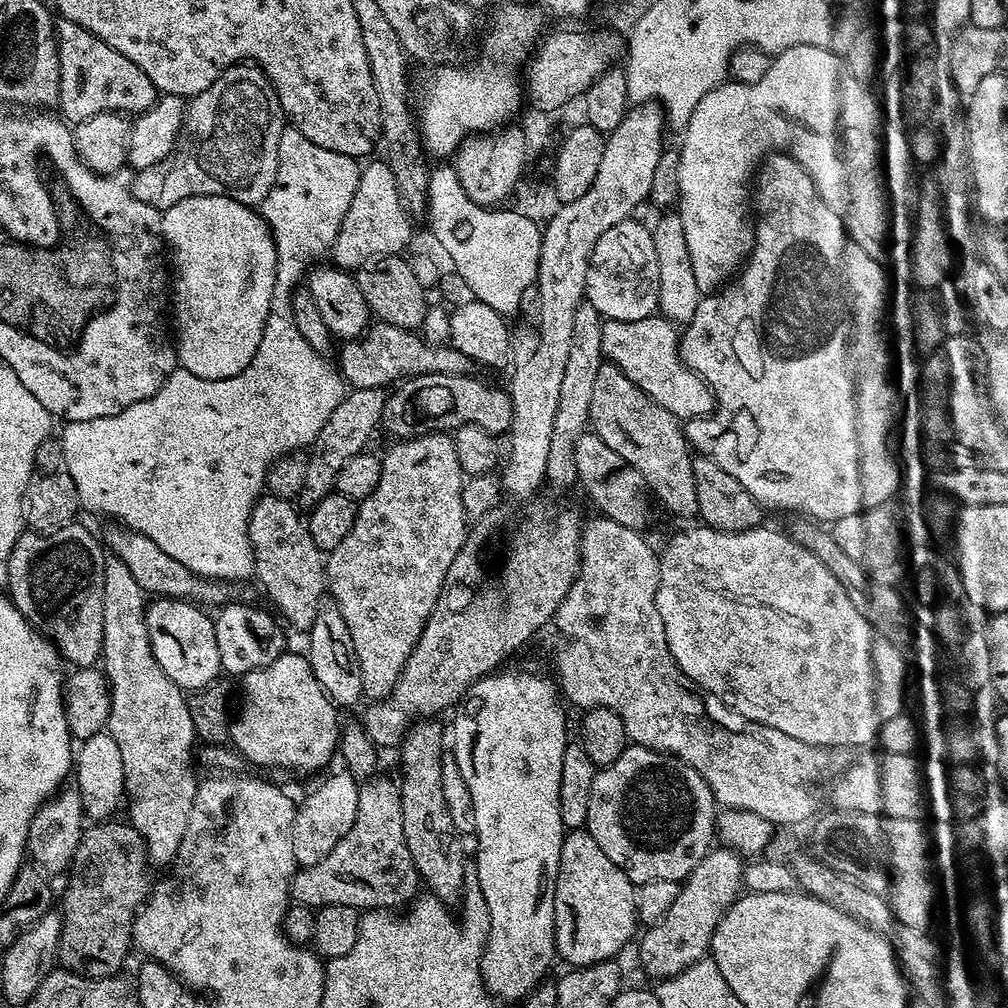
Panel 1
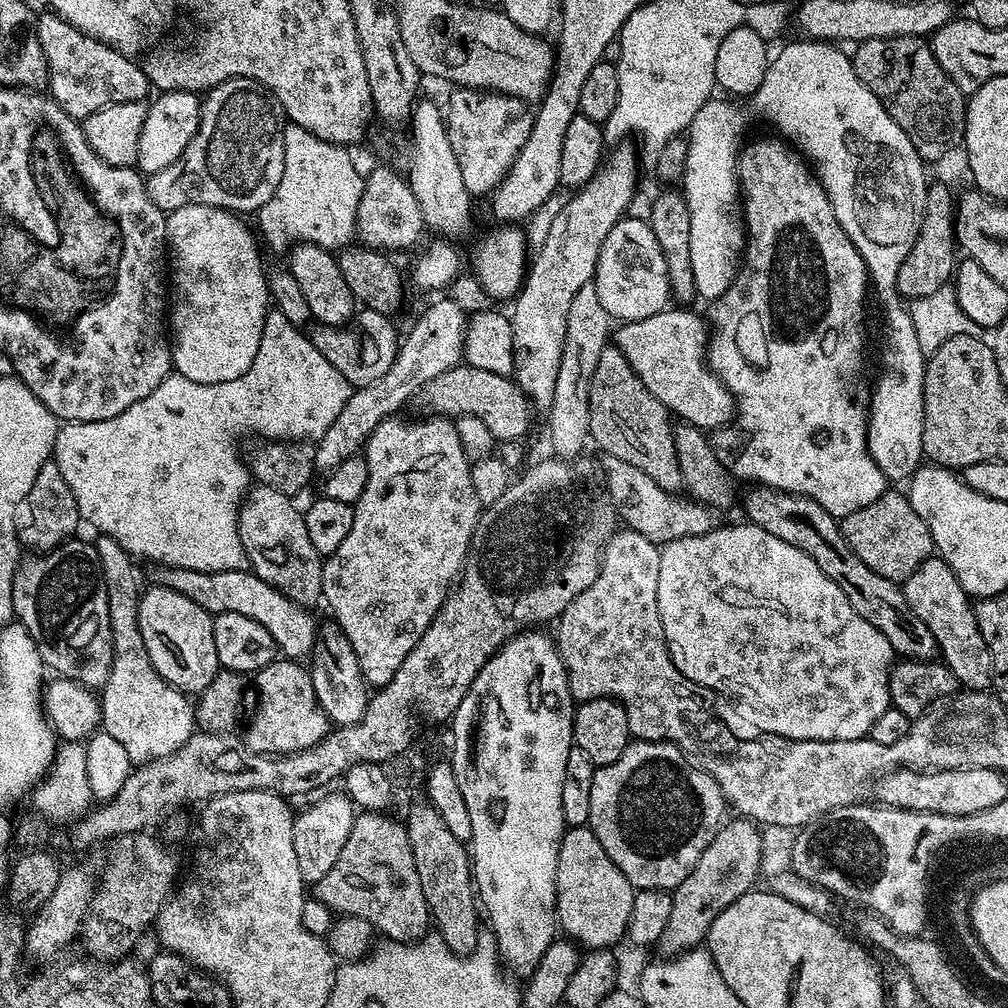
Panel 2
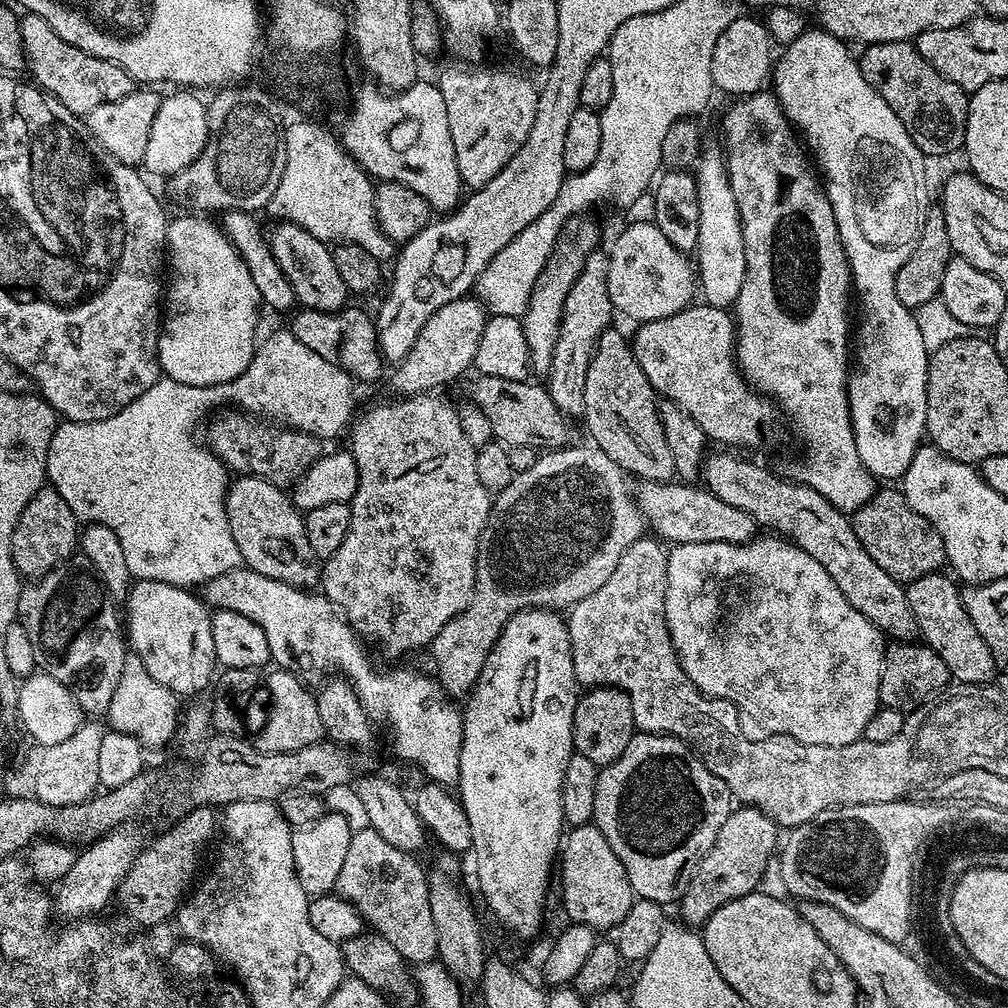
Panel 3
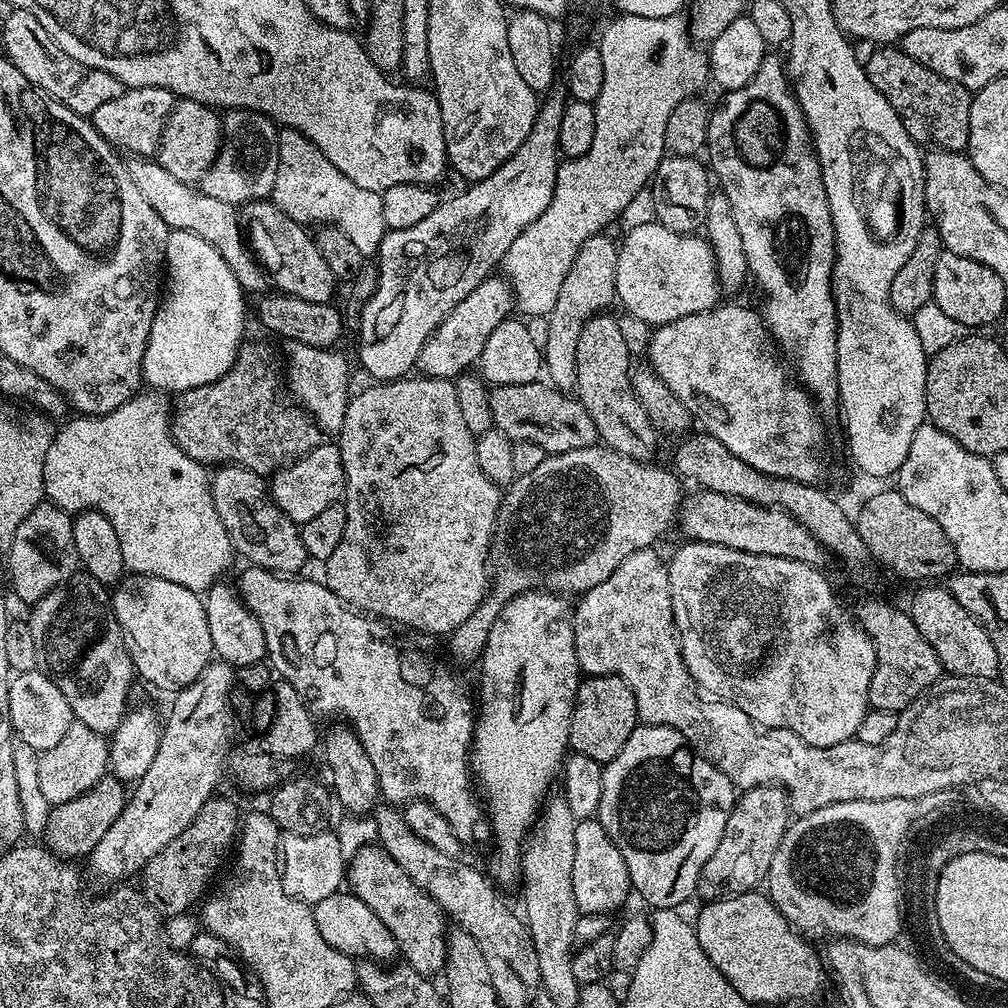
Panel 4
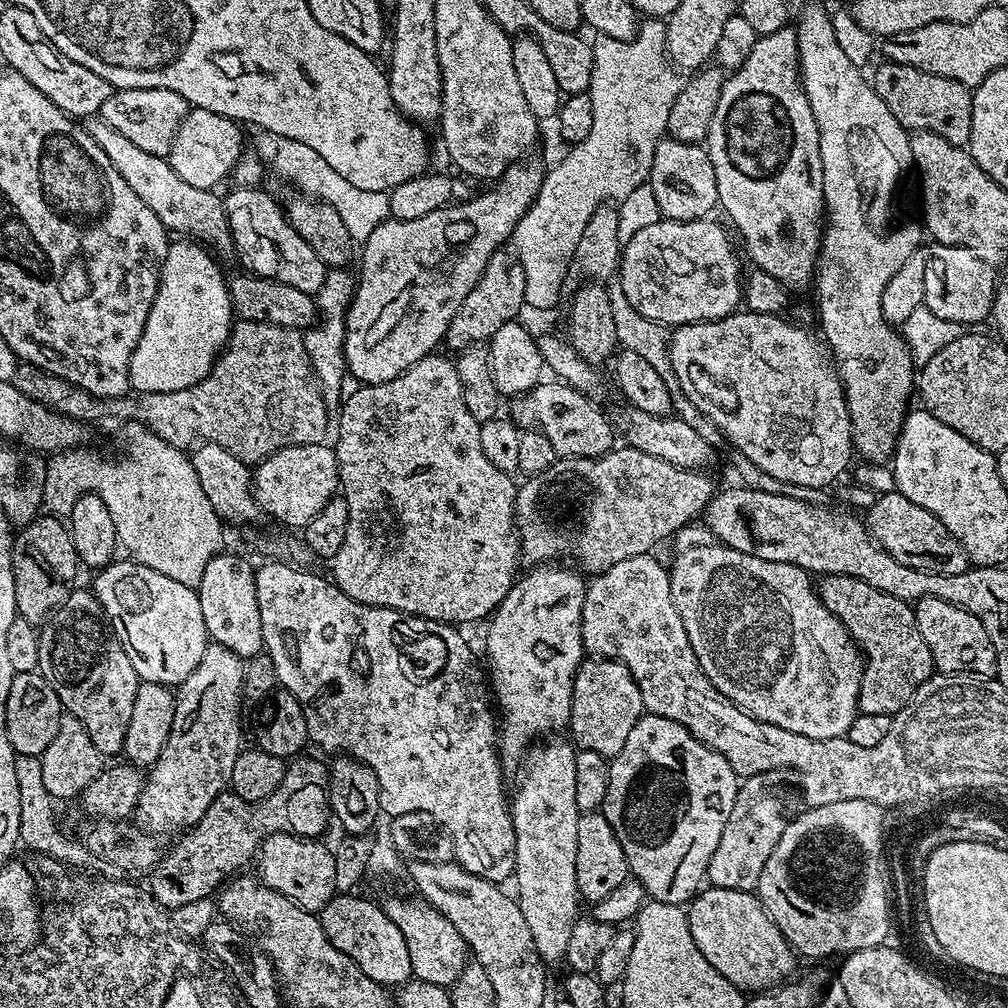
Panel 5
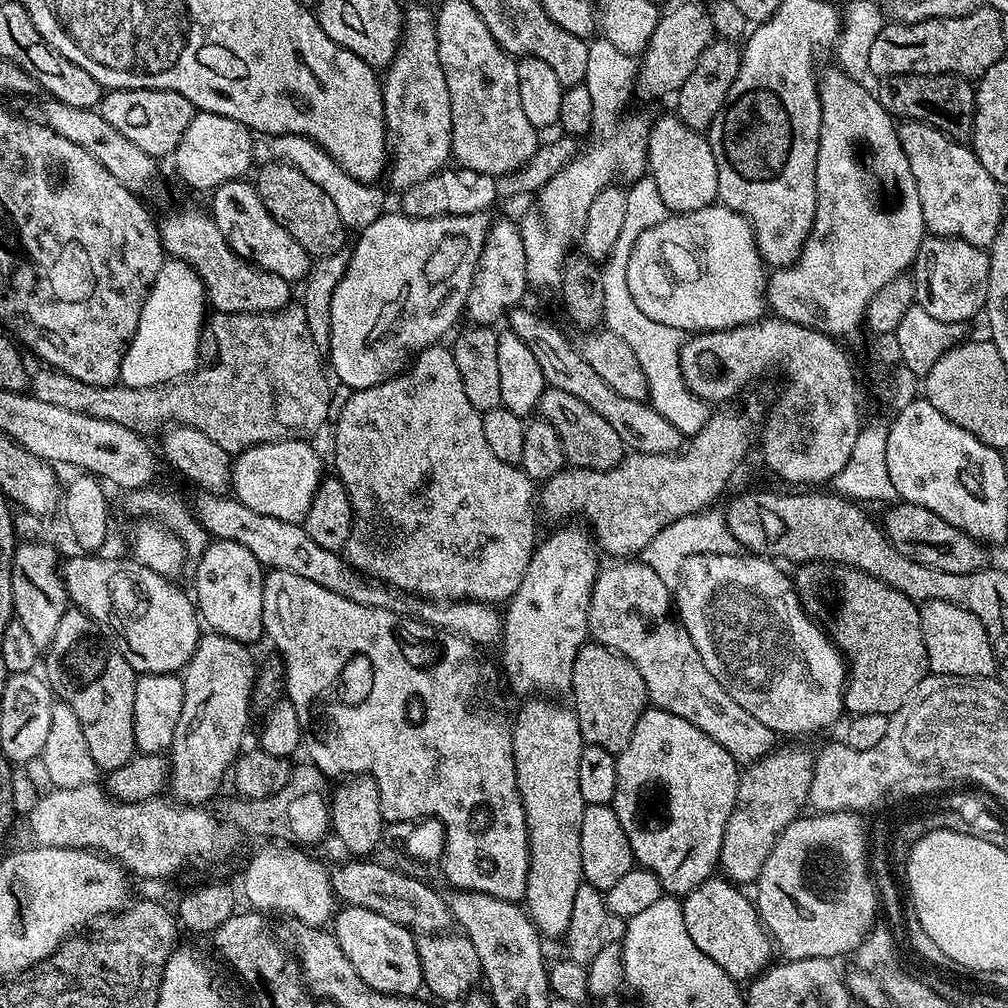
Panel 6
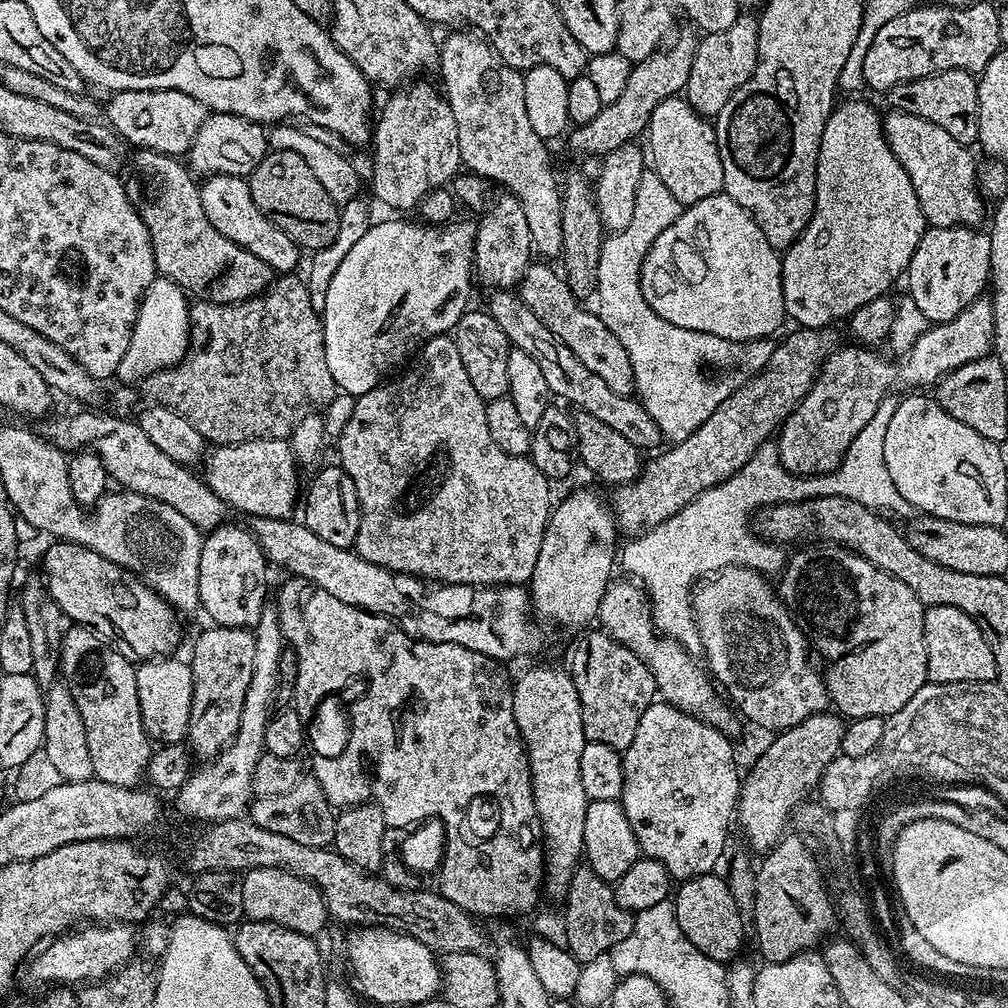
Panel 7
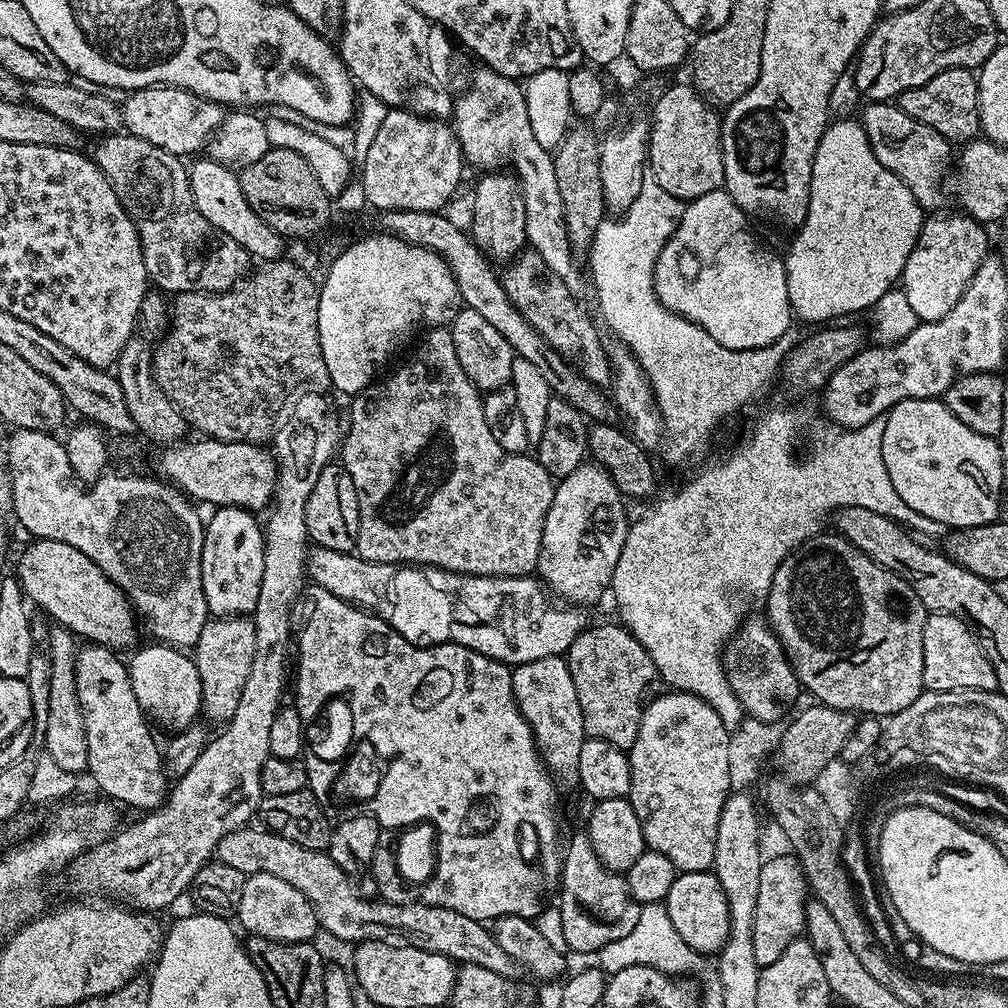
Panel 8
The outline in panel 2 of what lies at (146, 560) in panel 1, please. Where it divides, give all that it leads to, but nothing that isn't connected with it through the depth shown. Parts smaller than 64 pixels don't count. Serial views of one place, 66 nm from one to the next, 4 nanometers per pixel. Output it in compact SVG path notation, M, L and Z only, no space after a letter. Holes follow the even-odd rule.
M160 566L155 570L157 578L160 579L157 581L163 587L190 598L190 602L198 602L198 606L212 613L213 617L221 616L223 612L233 612L246 618L254 618L254 622L266 626L266 630L270 630L270 638L274 638L281 657L297 662L311 657L317 637L318 620L311 616L313 613L309 609L301 604L295 604L286 594L282 594L274 586L258 578L255 572L242 568L203 572L171 566Z

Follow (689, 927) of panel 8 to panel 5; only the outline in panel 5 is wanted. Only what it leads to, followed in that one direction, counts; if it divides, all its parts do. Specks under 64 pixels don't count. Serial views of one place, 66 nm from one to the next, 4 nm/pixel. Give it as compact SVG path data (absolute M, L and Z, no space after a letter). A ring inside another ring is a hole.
M705 887L686 908L690 935L698 950L730 982L745 994L769 991L787 981L796 968L797 953L786 942L782 930L760 903L759 895L742 890Z

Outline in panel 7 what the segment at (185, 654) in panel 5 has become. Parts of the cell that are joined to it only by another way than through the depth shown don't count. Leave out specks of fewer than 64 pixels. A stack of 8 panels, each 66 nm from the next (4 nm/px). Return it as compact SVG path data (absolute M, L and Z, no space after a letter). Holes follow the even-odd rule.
M49 544L52 545L44 552L42 576L52 600L58 602L73 625L92 628L111 638L114 647L133 662L168 658L175 653L172 651L180 644L181 617L141 577L81 544Z

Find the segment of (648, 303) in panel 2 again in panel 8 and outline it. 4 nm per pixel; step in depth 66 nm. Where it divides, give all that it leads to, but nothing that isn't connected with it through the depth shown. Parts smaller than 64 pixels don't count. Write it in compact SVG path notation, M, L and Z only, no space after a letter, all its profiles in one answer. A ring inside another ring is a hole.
M723 190L711 192L710 194L702 194L702 198L687 201L684 204L684 213L674 230L674 234L668 239L666 246L662 246L662 250L658 254L658 262L654 266L654 290L656 291L656 297L662 302L662 306L666 306L674 314L678 314L698 326L702 326L702 330L706 330L706 334L710 334L710 338L714 338L714 342L722 342L727 348L735 352L745 352L746 350L770 346L774 342L778 342L778 338L789 335L790 329L788 327L794 324L792 307L790 306L790 294L786 290L784 261L779 255L776 257L752 233L752 228L748 225L748 220L749 217L737 206L734 198L730 198L727 192Z

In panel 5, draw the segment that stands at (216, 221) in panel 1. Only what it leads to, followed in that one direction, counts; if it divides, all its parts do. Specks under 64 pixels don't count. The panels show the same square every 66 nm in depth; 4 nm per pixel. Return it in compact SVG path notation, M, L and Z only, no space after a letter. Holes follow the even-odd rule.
M191 239L177 240L180 240L177 244L176 241L169 243L160 271L160 285L150 306L150 318L146 318L146 326L134 350L134 358L130 358L130 385L136 388L137 393L186 390L186 386L194 386L206 379L224 345L228 343L228 334L234 323L232 300L228 297L228 280L212 261L213 253Z

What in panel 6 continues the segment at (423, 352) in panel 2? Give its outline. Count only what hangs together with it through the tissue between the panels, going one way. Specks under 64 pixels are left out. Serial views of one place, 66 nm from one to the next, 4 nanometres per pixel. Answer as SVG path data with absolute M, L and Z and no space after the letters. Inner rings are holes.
M514 219L500 220L491 225L488 229L488 237L482 246L482 254L478 258L478 266L474 270L474 282L470 286L470 294L464 303L464 312L469 316L472 324L487 324L496 326L507 317L513 308L521 303L524 295L530 292L528 283L528 271L526 270L526 246L522 244L520 225Z

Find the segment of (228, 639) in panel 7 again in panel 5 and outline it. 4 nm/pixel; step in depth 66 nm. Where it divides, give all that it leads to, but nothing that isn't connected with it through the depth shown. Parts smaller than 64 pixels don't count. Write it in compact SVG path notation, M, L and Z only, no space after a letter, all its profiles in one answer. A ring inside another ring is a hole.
M209 643L206 654L202 654L202 662L198 662L198 666L194 670L194 674L190 674L190 678L186 678L178 685L178 691L175 693L176 705L174 706L174 722L170 726L170 734L166 738L166 746L162 746L162 754L158 754L158 758L147 769L144 777L144 787L141 790L141 796L137 800L134 813L134 820L141 824L143 831L148 834L157 834L156 832L172 832L175 828L184 830L191 829L199 824L202 814L206 814L206 810L210 810L210 802L214 802L214 798L218 798L218 794L225 791L232 783L232 771L234 770L234 762L240 757L242 745L240 745L240 708L242 709L242 678L244 677L244 660L238 654L234 654L234 650L226 650L226 646L221 644Z

